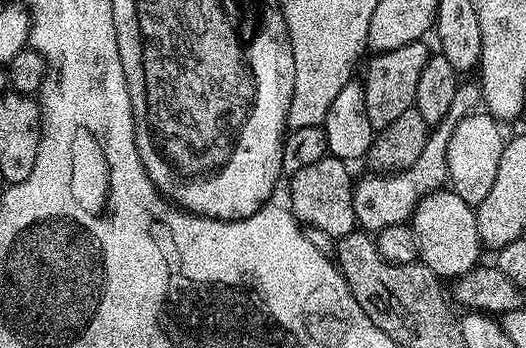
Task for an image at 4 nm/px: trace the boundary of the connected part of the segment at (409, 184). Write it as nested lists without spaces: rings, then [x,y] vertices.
[[[461,82],[454,93],[454,105],[450,105],[450,113],[440,123],[435,124],[434,130],[429,134],[426,145],[414,161],[414,165],[407,171],[394,171],[391,173],[368,173],[365,179],[357,178],[352,188],[354,213],[356,222],[363,230],[369,233],[388,231],[399,223],[408,223],[416,212],[425,196],[441,190],[449,182],[447,171],[447,143],[450,141],[453,127],[467,115],[471,115],[481,106],[481,84]]]

